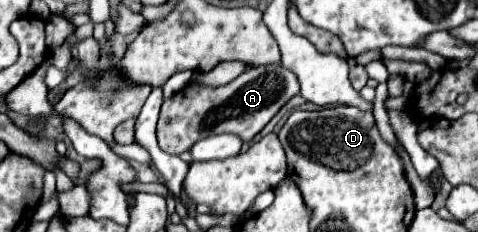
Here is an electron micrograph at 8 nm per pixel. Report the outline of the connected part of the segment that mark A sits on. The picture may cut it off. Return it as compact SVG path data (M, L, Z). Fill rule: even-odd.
M281 64L247 68L239 78L219 88L197 86L191 82L163 102L159 114L159 146L167 154L181 154L195 142L223 132L233 132L249 142L295 94L299 94L297 76Z

